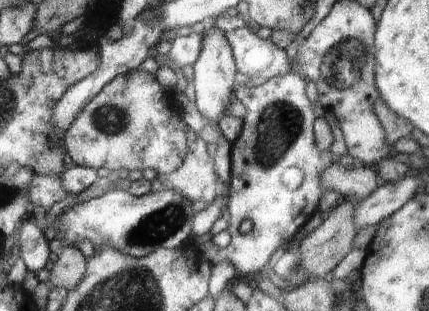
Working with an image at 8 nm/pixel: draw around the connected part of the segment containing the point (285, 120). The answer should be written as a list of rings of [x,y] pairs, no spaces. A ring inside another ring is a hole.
[[[291,71],[286,75],[273,77],[259,87],[240,86],[233,92],[234,99],[239,99],[246,111],[242,119],[240,137],[232,145],[230,155],[231,194],[225,208],[231,216],[227,230],[230,234],[230,243],[225,249],[217,247],[212,239],[202,243],[193,242],[193,244],[212,265],[227,259],[235,267],[241,279],[257,271],[266,271],[273,252],[292,241],[297,231],[316,213],[319,200],[325,190],[322,176],[335,157],[329,151],[319,151],[315,145],[316,118],[313,105],[306,95],[306,84],[303,75]],[[243,221],[251,221],[251,229],[247,233],[241,233]]]

